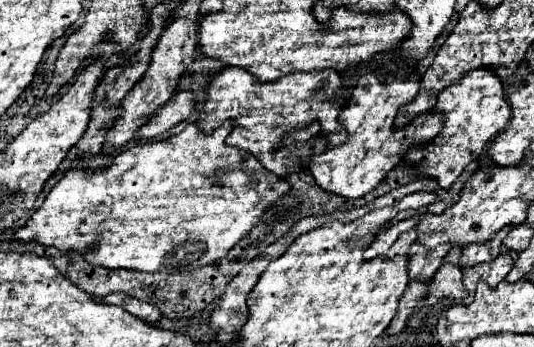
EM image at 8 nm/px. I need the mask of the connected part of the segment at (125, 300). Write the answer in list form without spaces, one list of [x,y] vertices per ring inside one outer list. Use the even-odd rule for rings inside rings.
[[[115,292],[115,294],[107,294],[107,298],[103,298],[105,304],[115,304],[115,306],[121,306],[123,310],[127,310],[129,314],[145,320],[145,322],[157,322],[161,318],[161,312],[157,306],[153,304],[145,304],[125,292]]]

